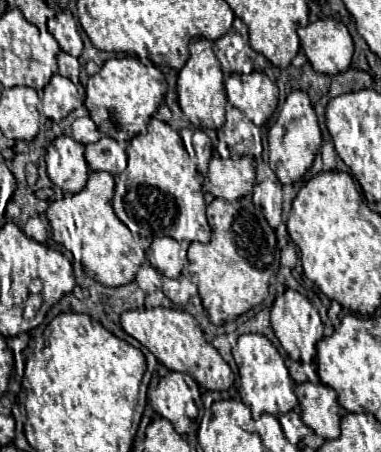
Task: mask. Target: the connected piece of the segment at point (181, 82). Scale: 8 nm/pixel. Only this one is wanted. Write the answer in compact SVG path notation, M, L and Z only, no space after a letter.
M192 39L190 41L190 59L178 73L178 103L190 123L198 129L220 129L224 125L224 107L226 107L226 91L224 91L224 74L220 63L212 51L214 43L208 39Z

